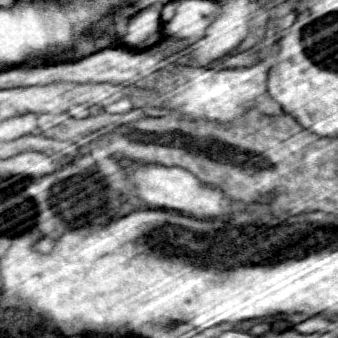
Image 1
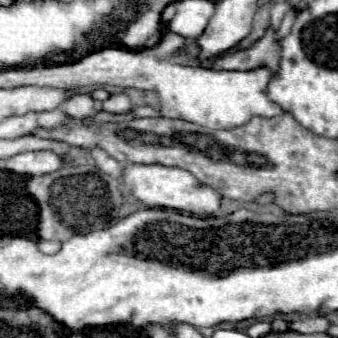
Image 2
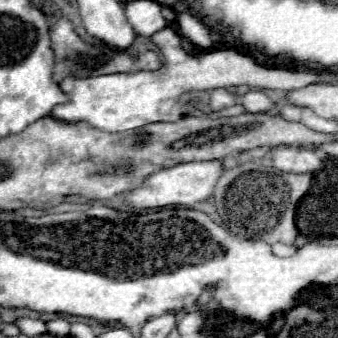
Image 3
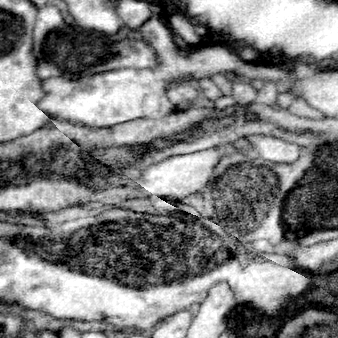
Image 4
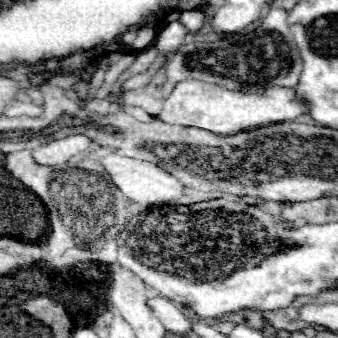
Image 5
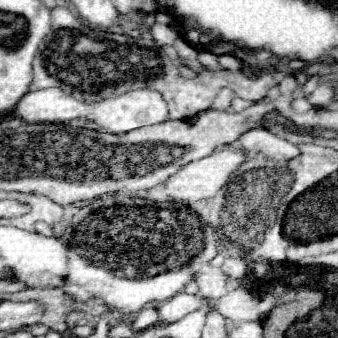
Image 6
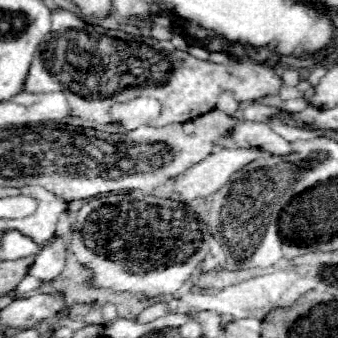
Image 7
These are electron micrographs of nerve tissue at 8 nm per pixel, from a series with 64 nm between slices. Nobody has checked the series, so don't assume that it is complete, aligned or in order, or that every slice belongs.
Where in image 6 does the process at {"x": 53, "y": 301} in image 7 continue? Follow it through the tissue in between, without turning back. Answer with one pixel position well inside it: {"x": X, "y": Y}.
{"x": 8, "y": 316}

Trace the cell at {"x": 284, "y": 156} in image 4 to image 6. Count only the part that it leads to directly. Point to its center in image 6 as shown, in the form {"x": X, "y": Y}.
{"x": 258, "y": 141}

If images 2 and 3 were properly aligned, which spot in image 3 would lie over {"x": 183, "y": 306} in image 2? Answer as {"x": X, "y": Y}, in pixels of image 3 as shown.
{"x": 154, "y": 306}

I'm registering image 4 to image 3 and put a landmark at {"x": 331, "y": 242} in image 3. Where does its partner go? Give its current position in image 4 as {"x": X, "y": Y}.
{"x": 320, "y": 235}

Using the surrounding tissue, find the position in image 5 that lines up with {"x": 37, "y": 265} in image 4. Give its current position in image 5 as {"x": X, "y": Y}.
{"x": 311, "y": 258}

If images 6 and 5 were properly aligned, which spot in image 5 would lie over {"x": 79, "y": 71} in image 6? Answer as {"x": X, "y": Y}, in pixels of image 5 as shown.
{"x": 258, "y": 71}

